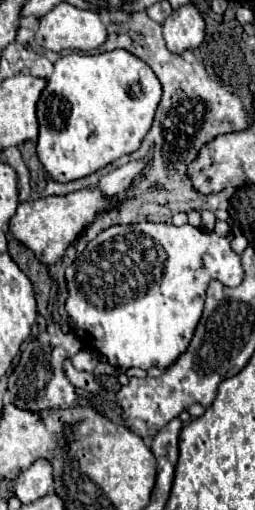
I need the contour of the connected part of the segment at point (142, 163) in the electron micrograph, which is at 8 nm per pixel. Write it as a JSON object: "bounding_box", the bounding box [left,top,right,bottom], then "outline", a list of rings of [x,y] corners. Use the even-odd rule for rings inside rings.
{"bounding_box":[98,159,148,197],"outline":[[[136,159],[136,161],[130,161],[122,167],[116,167],[112,173],[104,175],[98,183],[98,187],[102,189],[102,193],[106,197],[118,197],[122,191],[126,191],[136,177],[142,175],[142,171],[148,167],[148,159]]]}

